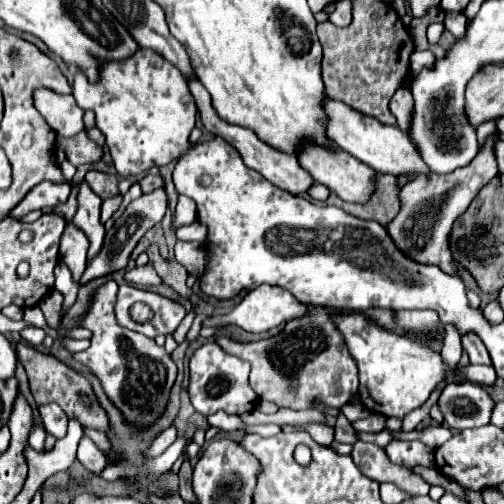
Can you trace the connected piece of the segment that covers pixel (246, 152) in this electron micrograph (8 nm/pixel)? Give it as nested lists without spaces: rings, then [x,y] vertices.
[[[192,78],[192,82],[188,82],[188,86],[190,86],[190,92],[192,92],[194,100],[196,100],[198,110],[200,110],[200,118],[202,118],[202,122],[204,122],[204,128],[210,130],[210,132],[214,132],[216,136],[222,136],[228,144],[232,144],[232,146],[240,152],[240,156],[242,156],[242,160],[244,160],[244,164],[246,164],[248,168],[260,172],[268,182],[272,182],[272,184],[278,186],[280,190],[286,190],[286,192],[290,192],[290,194],[294,194],[294,196],[308,192],[308,190],[316,184],[314,178],[308,176],[306,170],[300,166],[300,162],[298,162],[296,156],[284,154],[284,152],[280,152],[280,150],[272,150],[272,146],[268,146],[268,144],[264,144],[262,140],[258,140],[258,136],[256,136],[252,130],[242,128],[242,126],[234,126],[234,124],[228,124],[228,122],[220,120],[218,114],[216,114],[216,110],[214,110],[212,104],[210,104],[210,96],[208,96],[206,88],[204,88],[196,78]]]

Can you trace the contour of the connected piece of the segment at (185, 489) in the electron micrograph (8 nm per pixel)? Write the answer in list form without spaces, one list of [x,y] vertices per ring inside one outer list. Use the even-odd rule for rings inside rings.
[[[184,458],[178,476],[180,476],[180,496],[182,496],[186,502],[196,502],[196,496],[194,496],[194,492],[192,492],[192,466],[190,466],[188,458]]]

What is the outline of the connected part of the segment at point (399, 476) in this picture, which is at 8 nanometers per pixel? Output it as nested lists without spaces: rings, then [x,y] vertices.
[[[358,440],[352,446],[350,456],[356,462],[356,466],[364,472],[364,476],[368,476],[376,482],[392,482],[400,490],[408,492],[410,496],[428,494],[428,490],[430,490],[430,484],[426,484],[420,476],[412,474],[412,470],[398,466],[398,464],[392,464],[388,460],[386,452],[376,444],[368,444],[368,442]]]

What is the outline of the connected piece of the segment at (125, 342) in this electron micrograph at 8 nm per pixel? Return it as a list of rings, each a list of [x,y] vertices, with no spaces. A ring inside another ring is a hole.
[[[108,280],[92,292],[88,312],[78,320],[82,328],[92,330],[90,348],[72,354],[74,360],[90,368],[94,376],[100,378],[108,398],[122,410],[122,414],[138,424],[152,424],[168,402],[168,392],[176,380],[176,364],[152,338],[144,334],[122,328],[114,318],[114,300],[118,284]]]

